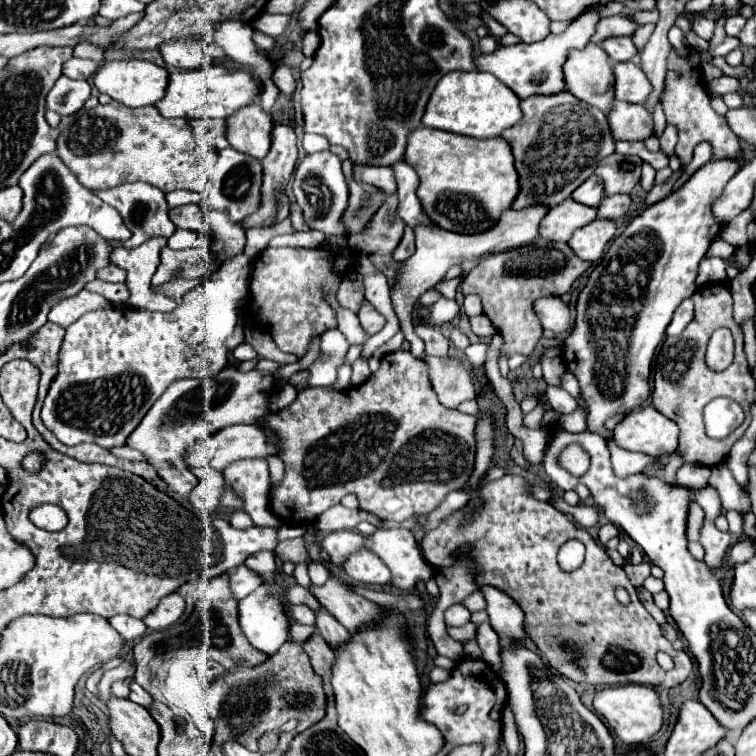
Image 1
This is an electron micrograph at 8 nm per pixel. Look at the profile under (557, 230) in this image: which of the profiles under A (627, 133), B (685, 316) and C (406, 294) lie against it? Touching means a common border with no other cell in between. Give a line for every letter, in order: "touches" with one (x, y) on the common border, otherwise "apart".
A: apart
B: apart
C: touches (540, 222)

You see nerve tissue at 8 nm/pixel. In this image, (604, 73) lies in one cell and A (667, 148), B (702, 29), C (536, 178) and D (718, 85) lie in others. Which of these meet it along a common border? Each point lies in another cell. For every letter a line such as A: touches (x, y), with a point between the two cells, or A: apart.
A: apart
B: apart
C: touches (585, 102)
D: apart

